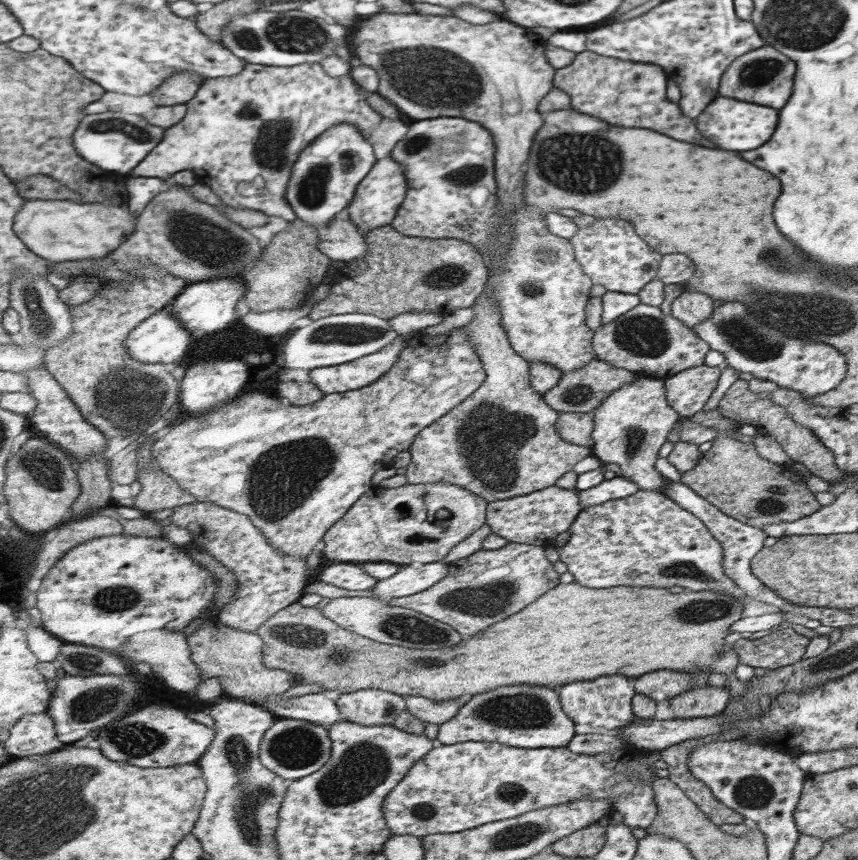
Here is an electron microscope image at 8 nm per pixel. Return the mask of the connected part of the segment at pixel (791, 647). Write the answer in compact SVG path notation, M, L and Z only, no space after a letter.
M785 628L754 640L738 639L732 647L739 664L770 671L801 659L808 641L807 637L793 629Z

